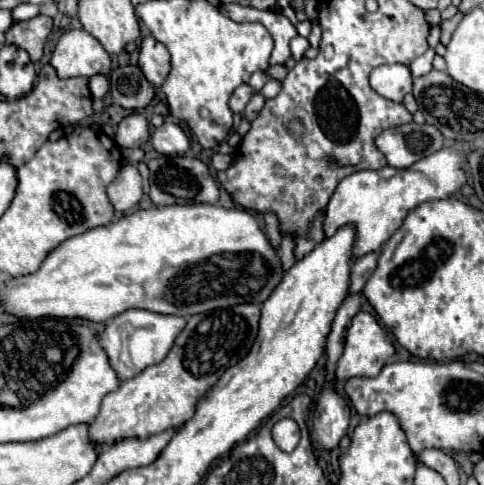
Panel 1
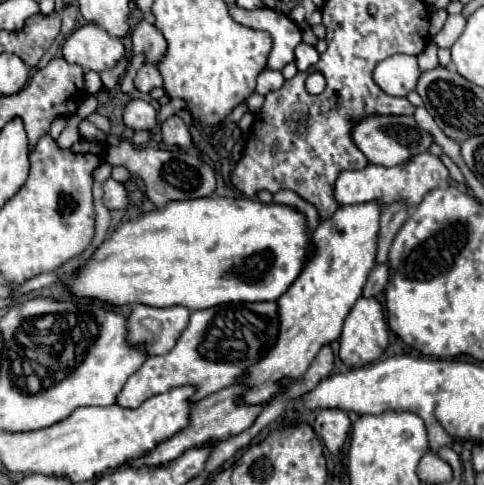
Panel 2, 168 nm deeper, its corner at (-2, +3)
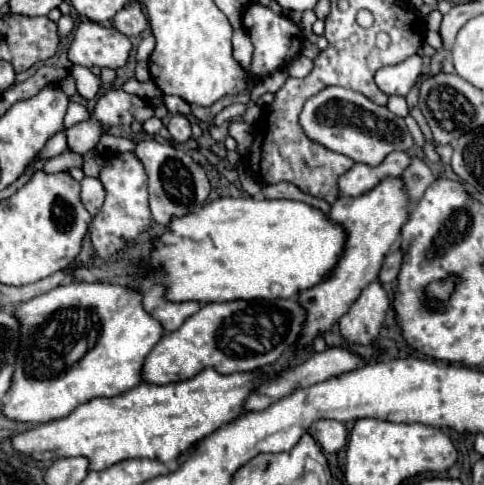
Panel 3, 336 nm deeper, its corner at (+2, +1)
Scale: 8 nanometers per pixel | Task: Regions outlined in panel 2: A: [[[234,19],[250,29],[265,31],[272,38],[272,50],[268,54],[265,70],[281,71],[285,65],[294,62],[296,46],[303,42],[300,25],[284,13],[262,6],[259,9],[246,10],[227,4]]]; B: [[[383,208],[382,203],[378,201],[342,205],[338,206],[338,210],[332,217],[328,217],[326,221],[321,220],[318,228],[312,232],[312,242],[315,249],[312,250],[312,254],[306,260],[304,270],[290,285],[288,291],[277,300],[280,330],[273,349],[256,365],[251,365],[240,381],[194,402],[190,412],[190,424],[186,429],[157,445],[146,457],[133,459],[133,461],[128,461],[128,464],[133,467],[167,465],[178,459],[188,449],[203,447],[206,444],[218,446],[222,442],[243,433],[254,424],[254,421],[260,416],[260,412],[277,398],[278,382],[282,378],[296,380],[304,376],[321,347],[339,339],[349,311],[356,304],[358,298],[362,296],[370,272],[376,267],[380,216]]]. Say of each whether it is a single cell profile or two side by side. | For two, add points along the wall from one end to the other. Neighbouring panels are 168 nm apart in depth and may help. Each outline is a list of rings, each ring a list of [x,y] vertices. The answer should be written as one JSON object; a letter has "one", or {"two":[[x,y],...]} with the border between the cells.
{"A":"one","B":{"two":[[240,381],[247,387],[244,394],[246,401],[253,404],[261,402],[267,404]]}}

